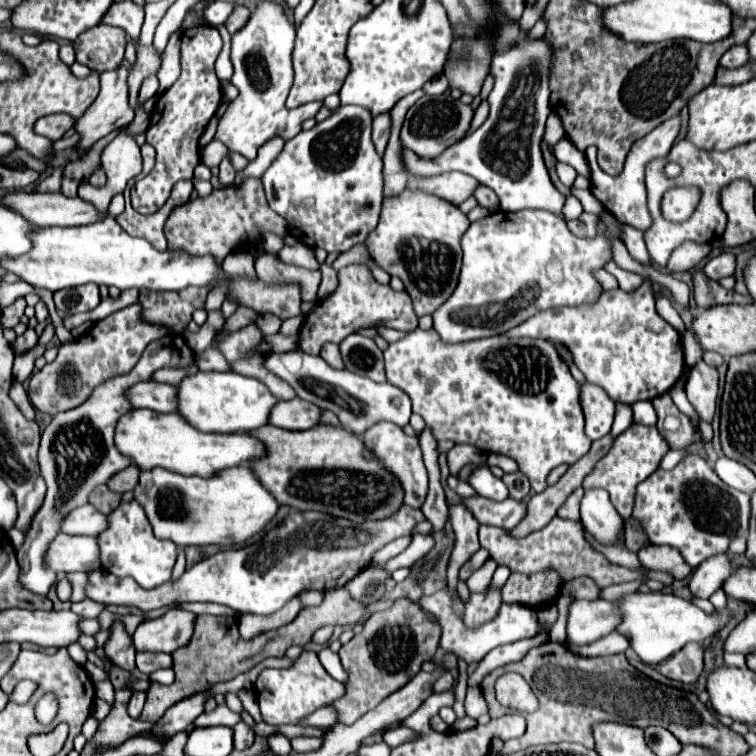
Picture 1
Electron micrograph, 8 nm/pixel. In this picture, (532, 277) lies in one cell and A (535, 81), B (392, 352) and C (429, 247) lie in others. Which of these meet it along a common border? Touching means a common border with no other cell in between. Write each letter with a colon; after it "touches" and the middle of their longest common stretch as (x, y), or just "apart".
A: touches (533, 209)
B: touches (463, 341)
C: touches (459, 271)

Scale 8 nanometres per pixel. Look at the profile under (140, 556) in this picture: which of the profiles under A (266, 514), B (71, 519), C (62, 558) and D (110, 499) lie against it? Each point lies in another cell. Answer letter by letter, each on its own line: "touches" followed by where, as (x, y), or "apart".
A: touches (151, 525)
B: touches (105, 527)
C: touches (99, 552)
D: touches (113, 509)

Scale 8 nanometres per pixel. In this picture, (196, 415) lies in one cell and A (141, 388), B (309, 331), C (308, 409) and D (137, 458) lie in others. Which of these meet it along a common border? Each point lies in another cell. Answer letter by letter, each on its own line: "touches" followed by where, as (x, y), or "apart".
A: touches (176, 398)
B: apart
C: touches (269, 411)
D: touches (207, 431)

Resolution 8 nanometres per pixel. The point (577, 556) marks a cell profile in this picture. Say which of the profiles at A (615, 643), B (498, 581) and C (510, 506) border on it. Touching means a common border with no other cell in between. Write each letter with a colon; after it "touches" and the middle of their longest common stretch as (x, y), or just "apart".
A: apart
B: touches (506, 567)
C: touches (495, 526)

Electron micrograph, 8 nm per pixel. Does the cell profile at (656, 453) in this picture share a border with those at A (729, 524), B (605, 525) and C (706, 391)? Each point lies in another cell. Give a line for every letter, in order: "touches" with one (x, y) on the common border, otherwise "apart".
A: touches (636, 488)
B: touches (609, 498)
C: apart

